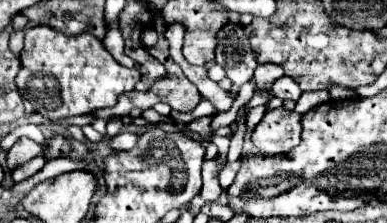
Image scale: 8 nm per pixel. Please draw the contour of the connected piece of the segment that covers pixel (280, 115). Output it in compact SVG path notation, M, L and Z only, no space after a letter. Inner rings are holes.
M285 107L267 111L251 139L263 155L287 153L301 141L301 113Z

